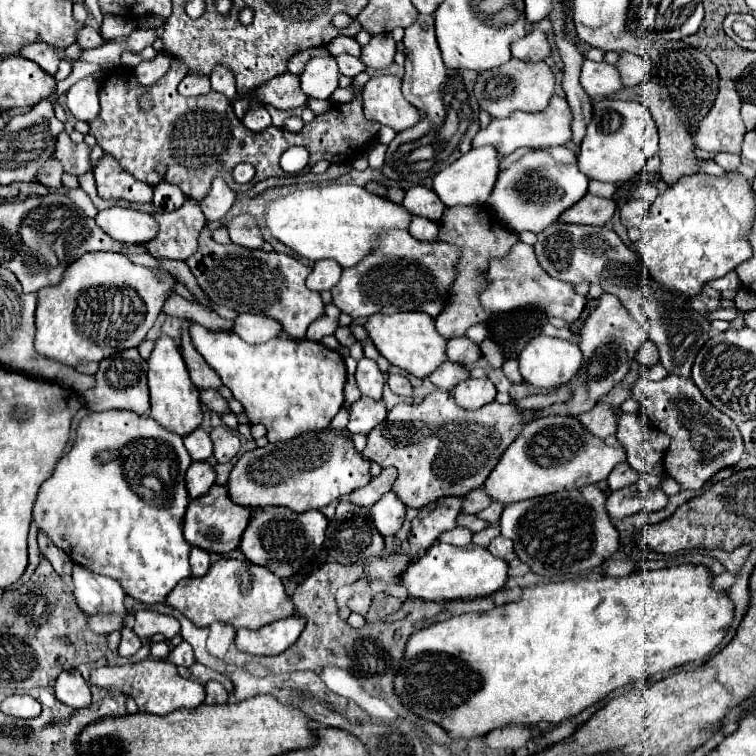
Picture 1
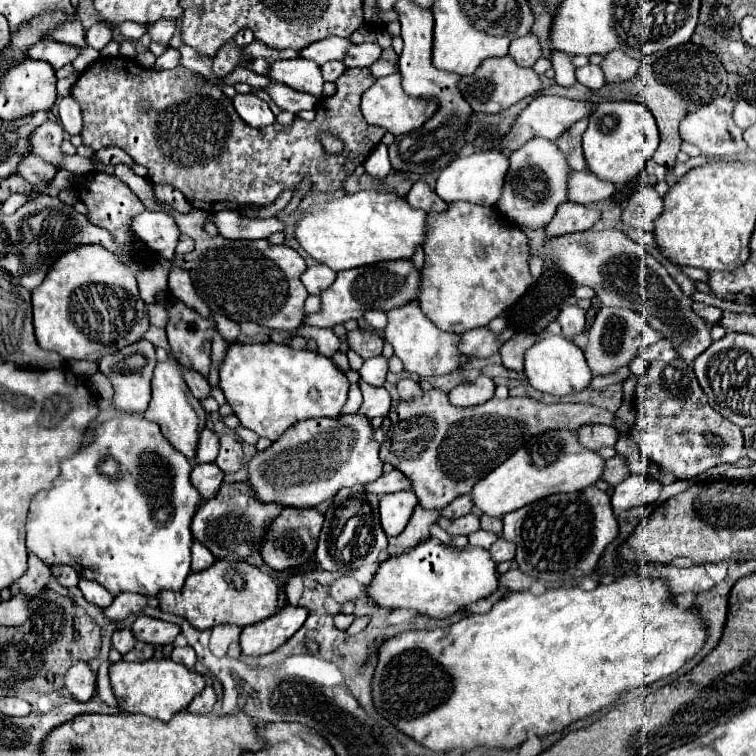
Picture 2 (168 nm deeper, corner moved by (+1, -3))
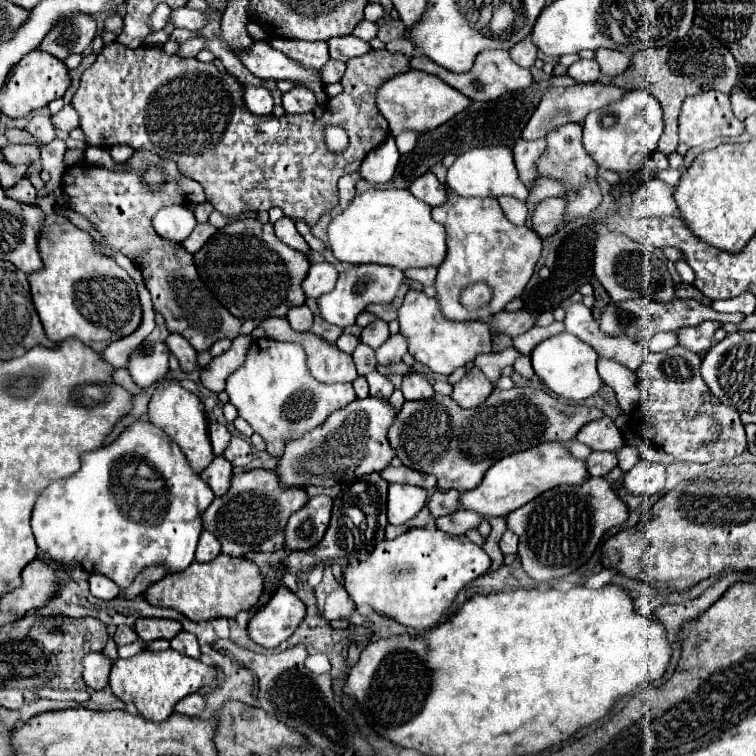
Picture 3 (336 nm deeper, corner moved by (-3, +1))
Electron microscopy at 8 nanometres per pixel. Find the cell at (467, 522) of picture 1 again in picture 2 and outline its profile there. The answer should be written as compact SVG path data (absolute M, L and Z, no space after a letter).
M470 513L464 515L460 519L448 519L448 517L440 517L438 525L450 533L450 535L470 535L474 531L480 529L480 521L478 521L478 513Z

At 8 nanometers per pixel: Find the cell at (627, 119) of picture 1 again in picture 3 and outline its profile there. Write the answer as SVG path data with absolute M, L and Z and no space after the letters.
M634 89L620 101L588 113L584 119L584 149L602 169L638 171L654 153L662 127L662 109L656 97L644 89Z

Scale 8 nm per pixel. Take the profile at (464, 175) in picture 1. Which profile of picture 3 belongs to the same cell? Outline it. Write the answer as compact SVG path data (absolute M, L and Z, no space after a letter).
M484 147L484 149L470 149L456 157L454 165L448 169L446 185L462 197L502 197L512 195L520 201L526 201L528 189L520 181L518 171L514 167L514 157L508 147Z

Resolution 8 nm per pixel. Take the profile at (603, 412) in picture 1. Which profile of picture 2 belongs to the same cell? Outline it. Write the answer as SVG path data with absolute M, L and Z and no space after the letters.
M582 425L578 429L578 439L580 439L580 445L592 451L604 445L614 447L618 441L618 431L608 425Z

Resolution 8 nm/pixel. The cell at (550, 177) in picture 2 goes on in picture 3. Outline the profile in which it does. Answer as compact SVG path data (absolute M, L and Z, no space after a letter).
M520 139L514 145L516 169L518 169L518 175L520 175L520 179L524 181L526 187L530 187L532 181L540 177L536 173L536 159L544 153L544 149L546 149L546 139L538 139L538 141Z

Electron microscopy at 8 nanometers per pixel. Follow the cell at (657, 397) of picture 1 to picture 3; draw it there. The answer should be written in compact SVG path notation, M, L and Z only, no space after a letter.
M676 345L662 353L646 353L642 367L636 371L640 389L644 395L646 417L640 423L640 433L644 433L652 443L670 453L676 461L730 461L744 453L746 433L736 409L720 405L700 377L702 357Z

